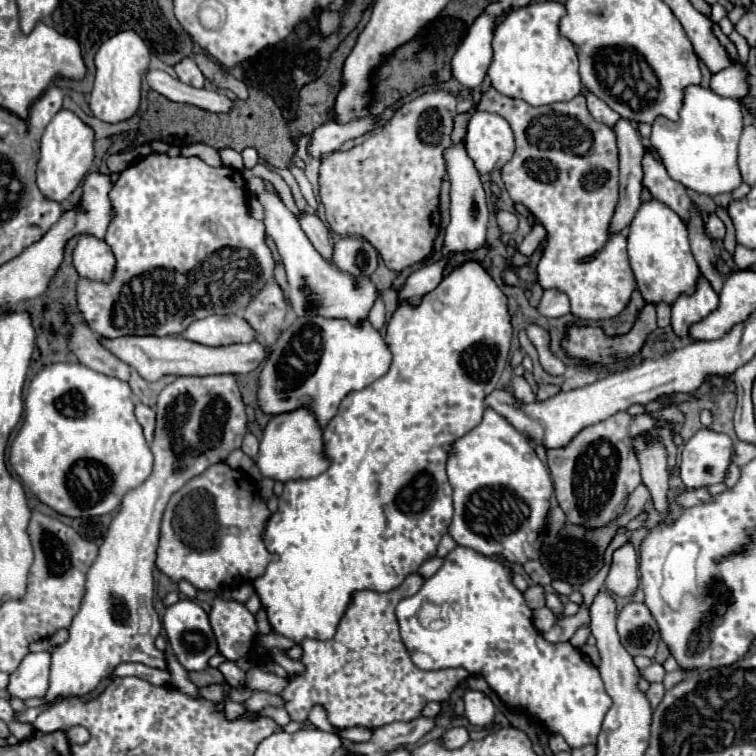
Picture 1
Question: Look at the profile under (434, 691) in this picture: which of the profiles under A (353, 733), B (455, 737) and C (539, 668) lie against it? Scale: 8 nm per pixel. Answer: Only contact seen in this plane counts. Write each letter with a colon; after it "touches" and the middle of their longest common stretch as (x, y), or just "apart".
A: touches (355, 726)
B: apart
C: touches (406, 647)

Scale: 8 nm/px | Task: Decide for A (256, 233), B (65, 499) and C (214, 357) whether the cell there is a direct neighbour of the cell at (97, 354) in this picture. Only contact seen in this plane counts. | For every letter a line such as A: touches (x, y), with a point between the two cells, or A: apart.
A: touches (91, 329)
B: touches (102, 373)
C: touches (114, 354)

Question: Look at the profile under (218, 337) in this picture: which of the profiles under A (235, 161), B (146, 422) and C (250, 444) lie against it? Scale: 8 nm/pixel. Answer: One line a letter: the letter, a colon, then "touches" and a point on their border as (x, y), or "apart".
A: apart
B: apart
C: apart

